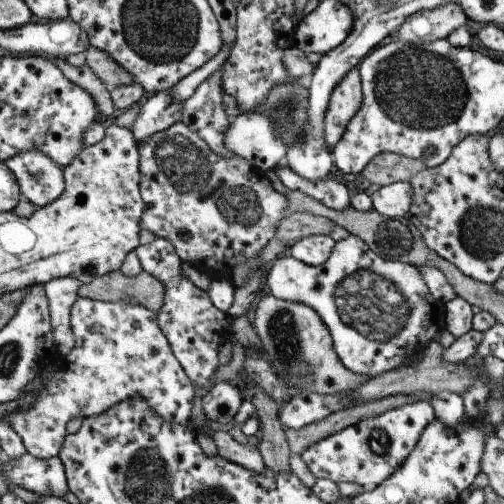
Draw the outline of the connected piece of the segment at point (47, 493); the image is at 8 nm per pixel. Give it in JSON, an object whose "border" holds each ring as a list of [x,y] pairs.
{"border":[[[24,453],[19,459],[5,463],[2,475],[40,497],[63,499],[69,490],[65,466],[59,455],[41,459]]]}

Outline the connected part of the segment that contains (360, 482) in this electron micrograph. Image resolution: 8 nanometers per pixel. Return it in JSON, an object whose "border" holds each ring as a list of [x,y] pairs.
{"border":[[[426,401],[406,403],[400,408],[336,431],[318,444],[304,449],[301,458],[317,479],[330,479],[336,484],[352,483],[360,489],[371,490],[392,476],[416,446],[422,431],[434,419],[434,409]]]}

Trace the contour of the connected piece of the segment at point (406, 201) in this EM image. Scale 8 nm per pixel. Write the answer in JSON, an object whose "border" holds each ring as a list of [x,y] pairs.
{"border":[[[405,182],[382,187],[371,196],[373,209],[389,219],[405,218],[411,207],[412,193],[412,187]]]}

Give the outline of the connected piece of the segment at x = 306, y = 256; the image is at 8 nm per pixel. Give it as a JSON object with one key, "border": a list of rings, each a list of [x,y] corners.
{"border":[[[330,235],[304,237],[288,247],[287,253],[305,265],[318,266],[330,258],[336,243]]]}

